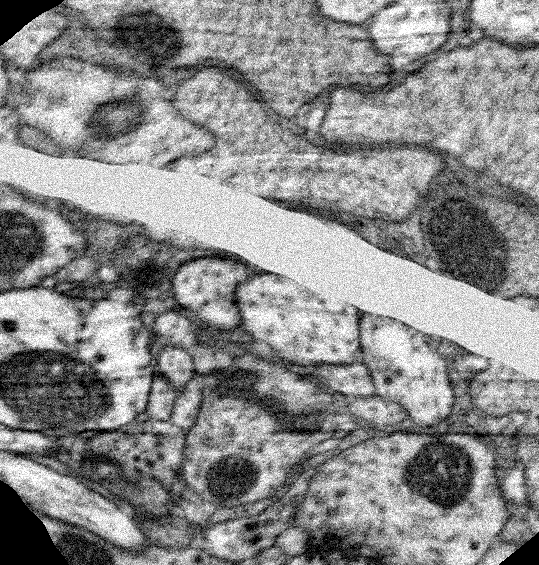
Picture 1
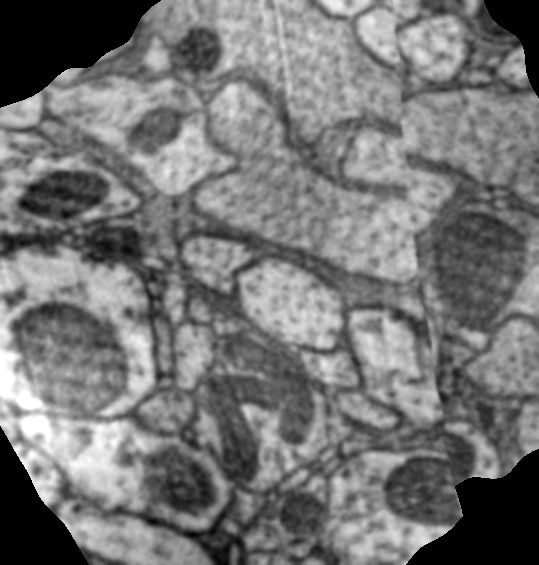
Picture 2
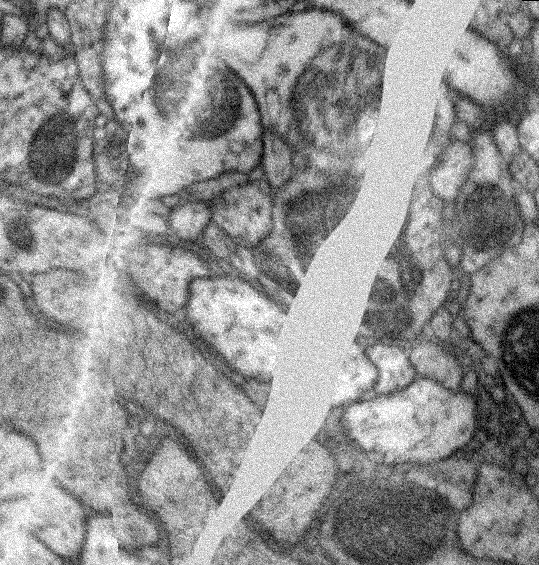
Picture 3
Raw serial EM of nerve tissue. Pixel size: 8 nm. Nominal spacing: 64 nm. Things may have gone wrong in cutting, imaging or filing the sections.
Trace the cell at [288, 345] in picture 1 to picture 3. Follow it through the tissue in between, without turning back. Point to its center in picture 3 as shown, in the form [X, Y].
[248, 330]

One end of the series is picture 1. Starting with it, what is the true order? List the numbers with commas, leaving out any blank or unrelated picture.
1, 2, 3

